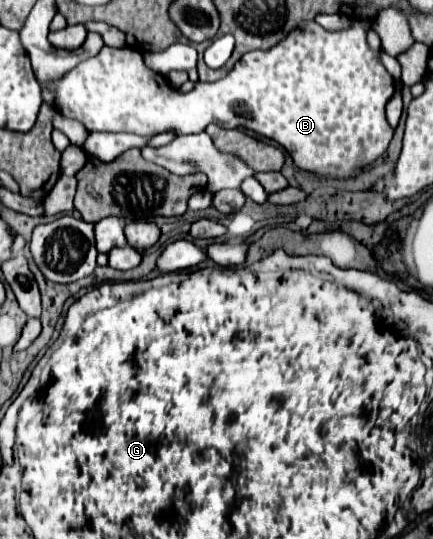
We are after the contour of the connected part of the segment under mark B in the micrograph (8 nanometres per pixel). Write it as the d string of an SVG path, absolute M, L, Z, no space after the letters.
M356 18L348 28L328 32L316 22L306 22L304 30L292 30L292 34L274 48L246 52L226 78L210 84L198 82L196 88L186 94L178 92L164 76L150 70L140 52L110 46L104 46L96 58L80 62L80 66L50 88L58 94L58 110L82 122L88 132L130 132L138 136L172 132L174 136L186 136L202 132L210 122L224 124L238 118L238 128L254 130L282 144L298 168L314 172L316 176L348 178L356 170L372 164L388 148L394 134L384 118L384 106L394 94L394 80L384 68L380 52L372 50L366 42L370 26L372 22L368 18Z

